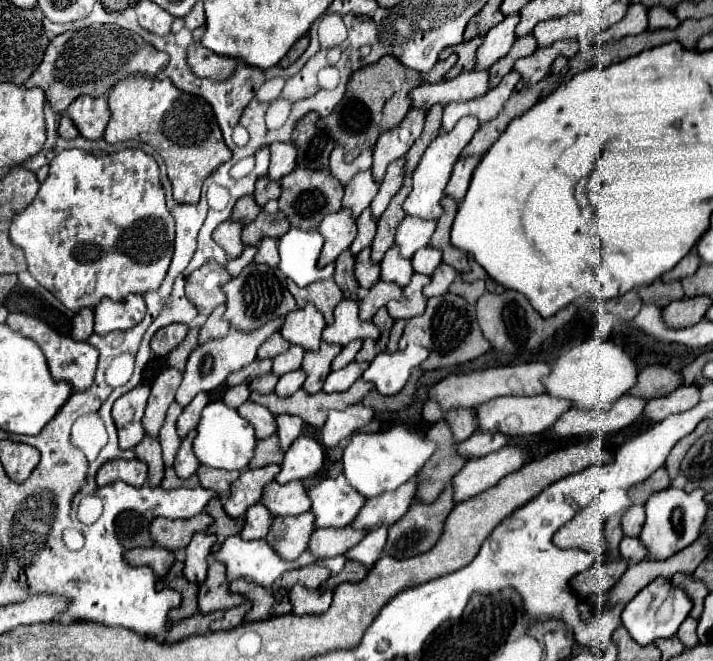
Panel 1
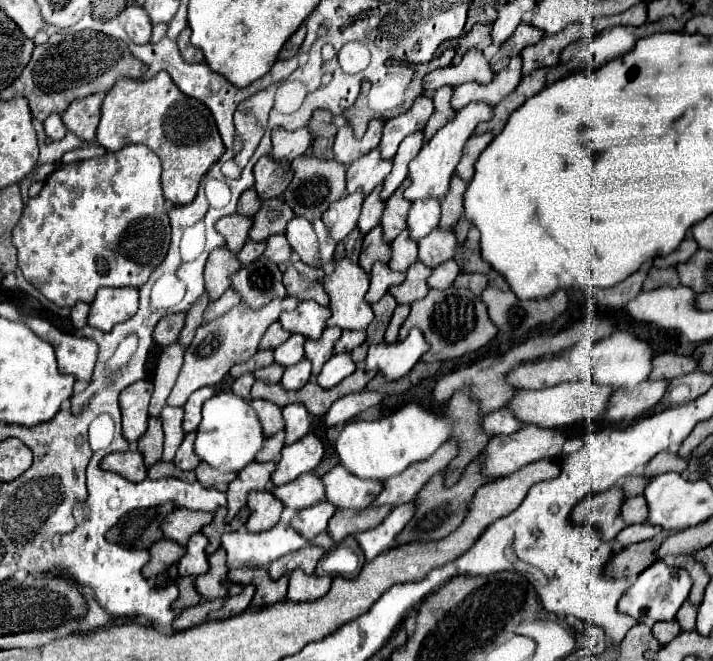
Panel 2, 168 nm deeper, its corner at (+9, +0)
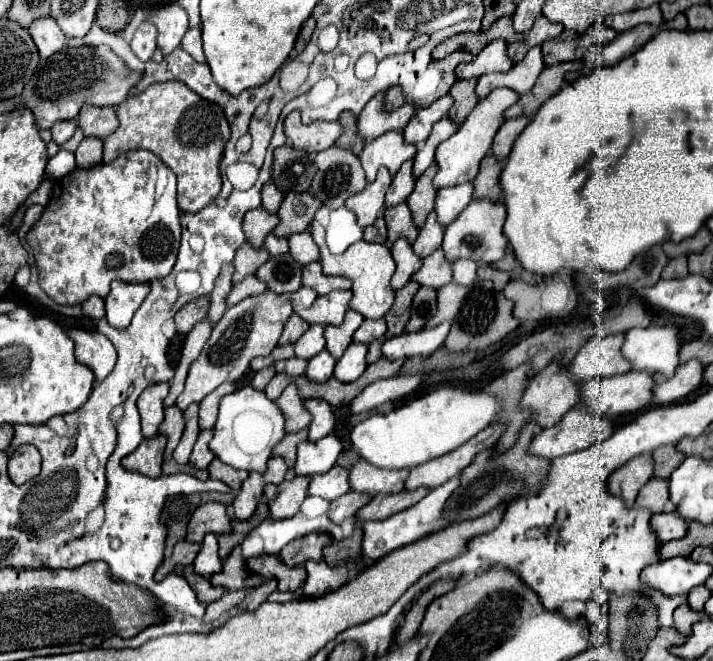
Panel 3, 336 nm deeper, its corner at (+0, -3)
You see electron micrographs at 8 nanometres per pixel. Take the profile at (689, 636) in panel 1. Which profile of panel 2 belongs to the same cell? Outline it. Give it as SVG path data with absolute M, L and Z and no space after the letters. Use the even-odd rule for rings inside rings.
M685 602L681 608L679 608L679 612L677 612L677 622L679 622L679 626L681 626L681 630L683 632L691 632L691 630L695 630L695 612L697 612L697 608L691 604L691 602Z

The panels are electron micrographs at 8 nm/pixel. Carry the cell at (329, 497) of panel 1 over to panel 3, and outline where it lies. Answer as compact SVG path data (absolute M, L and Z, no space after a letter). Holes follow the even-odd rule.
M360 459L350 471L350 485L354 491L370 493L370 495L400 493L404 489L408 473L410 473L408 469L386 471L380 467L370 467L370 463L366 463L366 459Z

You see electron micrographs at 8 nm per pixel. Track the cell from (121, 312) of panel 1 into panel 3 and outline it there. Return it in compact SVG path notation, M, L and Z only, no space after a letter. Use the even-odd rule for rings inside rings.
M114 281L112 291L106 297L106 319L112 327L128 327L132 315L150 293L148 283L122 283Z

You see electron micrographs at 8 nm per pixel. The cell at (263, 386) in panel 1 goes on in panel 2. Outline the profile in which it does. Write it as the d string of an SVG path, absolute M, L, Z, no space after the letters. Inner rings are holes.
M271 364L271 366L267 366L267 368L259 368L257 372L253 372L253 376L257 378L257 380L263 380L263 382L267 382L267 384L277 384L279 380L281 380L281 376L283 376L283 366L279 366L279 364Z

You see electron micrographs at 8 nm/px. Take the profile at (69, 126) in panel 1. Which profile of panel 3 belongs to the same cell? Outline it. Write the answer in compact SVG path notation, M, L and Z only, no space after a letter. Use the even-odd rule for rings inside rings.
M70 119L70 121L60 121L60 123L56 123L50 131L52 131L52 139L58 143L58 145L62 145L62 143L66 143L72 135L74 135L74 129L76 129L76 121L74 119Z

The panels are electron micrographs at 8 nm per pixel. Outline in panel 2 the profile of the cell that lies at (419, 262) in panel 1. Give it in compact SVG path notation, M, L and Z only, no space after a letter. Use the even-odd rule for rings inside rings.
M435 228L435 232L431 232L429 236L425 236L425 238L419 240L417 260L421 260L429 268L435 268L441 262L453 258L455 250L457 250L455 234Z

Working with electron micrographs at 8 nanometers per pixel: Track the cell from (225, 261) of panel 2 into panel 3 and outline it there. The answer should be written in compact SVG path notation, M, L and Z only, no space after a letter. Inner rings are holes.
M244 243L238 251L236 251L236 257L234 257L234 283L240 283L246 275L254 275L258 271L258 267L262 263L266 263L270 259L270 253L260 247L260 249L254 249L250 243Z

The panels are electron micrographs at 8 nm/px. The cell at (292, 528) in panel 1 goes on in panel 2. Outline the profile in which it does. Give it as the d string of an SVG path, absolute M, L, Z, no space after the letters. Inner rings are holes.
M321 500L317 504L301 510L289 524L293 524L293 528L297 528L297 532L301 532L301 536L305 536L305 540L311 540L327 528L327 522L333 516L333 512L335 512L335 506Z

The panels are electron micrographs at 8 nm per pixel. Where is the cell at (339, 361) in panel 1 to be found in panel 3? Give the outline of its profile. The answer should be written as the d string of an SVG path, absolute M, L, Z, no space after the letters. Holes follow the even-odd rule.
M364 319L362 325L354 333L354 341L358 343L372 343L374 339L380 339L386 333L386 321L384 319Z

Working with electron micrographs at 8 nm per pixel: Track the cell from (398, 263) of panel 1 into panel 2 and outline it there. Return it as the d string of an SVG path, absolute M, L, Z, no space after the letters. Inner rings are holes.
M403 230L391 242L391 258L387 264L395 272L405 272L413 262L417 262L417 242L409 238L407 230Z

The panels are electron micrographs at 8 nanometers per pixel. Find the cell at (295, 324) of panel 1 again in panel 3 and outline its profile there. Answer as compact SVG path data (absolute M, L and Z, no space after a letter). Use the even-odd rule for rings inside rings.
M332 291L330 295L316 297L316 301L308 309L298 309L296 313L306 319L308 323L322 323L322 325L340 325L346 313L346 305L352 299L352 291Z

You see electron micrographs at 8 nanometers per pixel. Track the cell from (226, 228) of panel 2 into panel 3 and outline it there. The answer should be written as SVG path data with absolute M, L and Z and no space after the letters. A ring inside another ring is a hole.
M258 207L258 209L250 209L246 215L244 215L244 233L248 237L248 241L260 249L266 235L278 225L278 215L276 213L268 213L266 209Z

